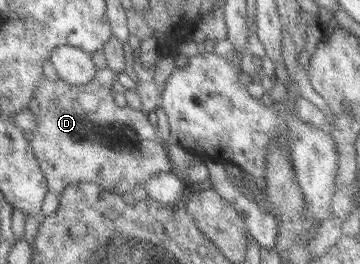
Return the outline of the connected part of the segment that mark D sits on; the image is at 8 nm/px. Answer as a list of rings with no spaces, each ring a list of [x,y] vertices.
[[[105,67],[97,69],[93,80],[81,86],[69,85],[61,79],[49,81],[46,77],[38,84],[35,97],[27,109],[37,120],[37,129],[33,131],[30,144],[48,185],[48,193],[59,196],[67,186],[93,182],[109,192],[125,196],[131,194],[136,185],[144,187],[155,174],[172,171],[168,146],[165,146],[165,141],[149,122],[148,116],[127,105],[121,108],[114,102],[111,93],[118,74]]]

